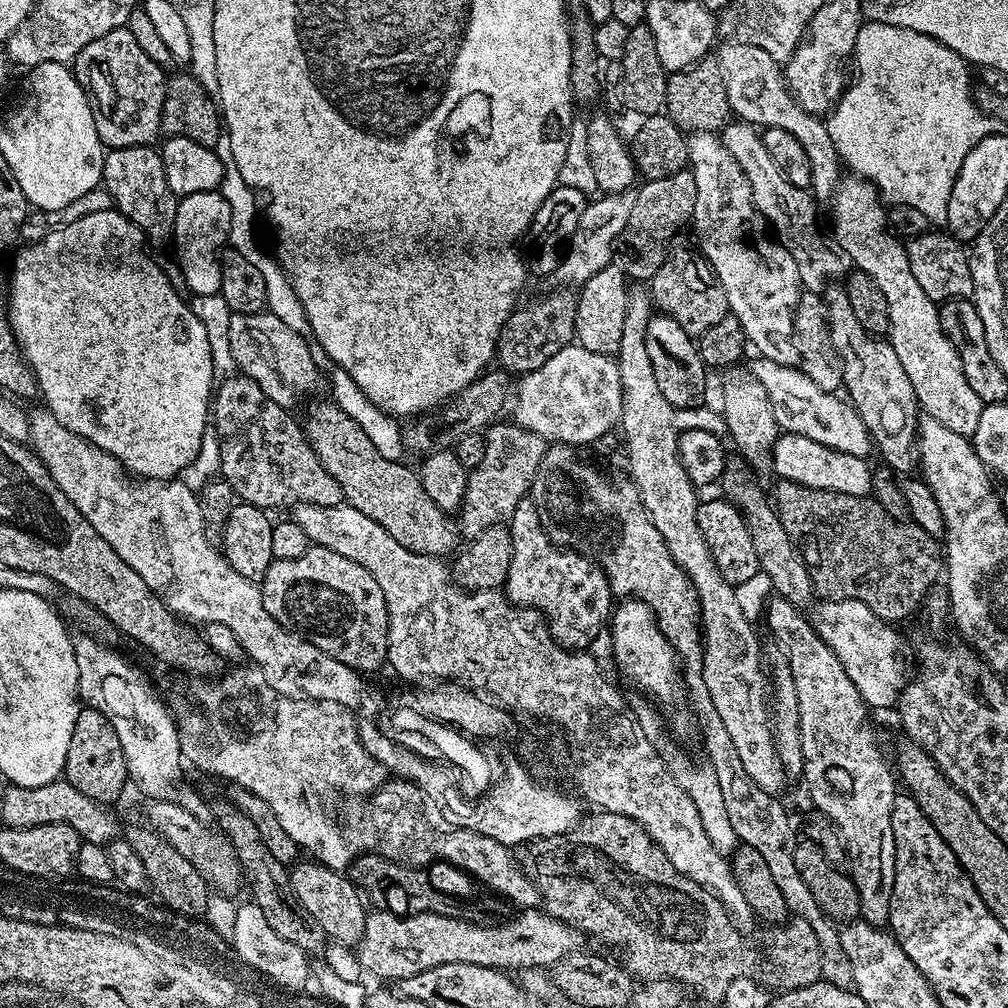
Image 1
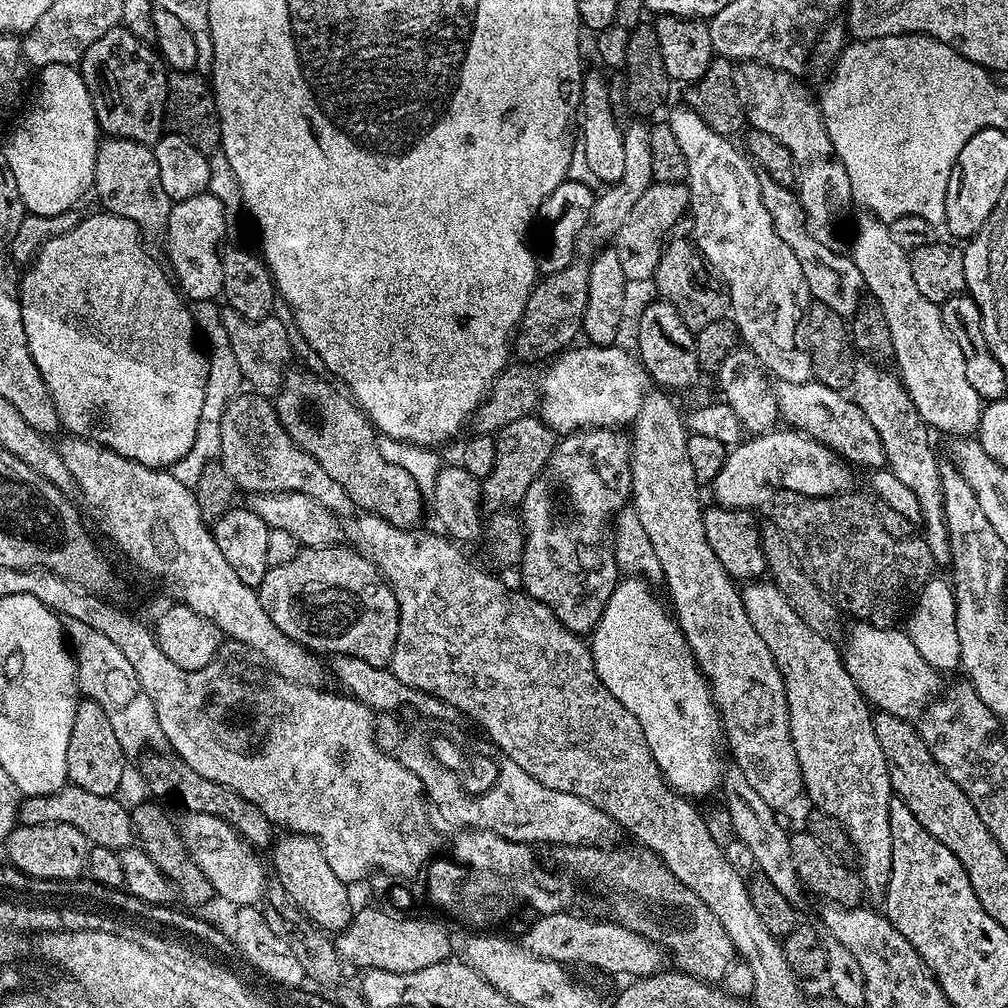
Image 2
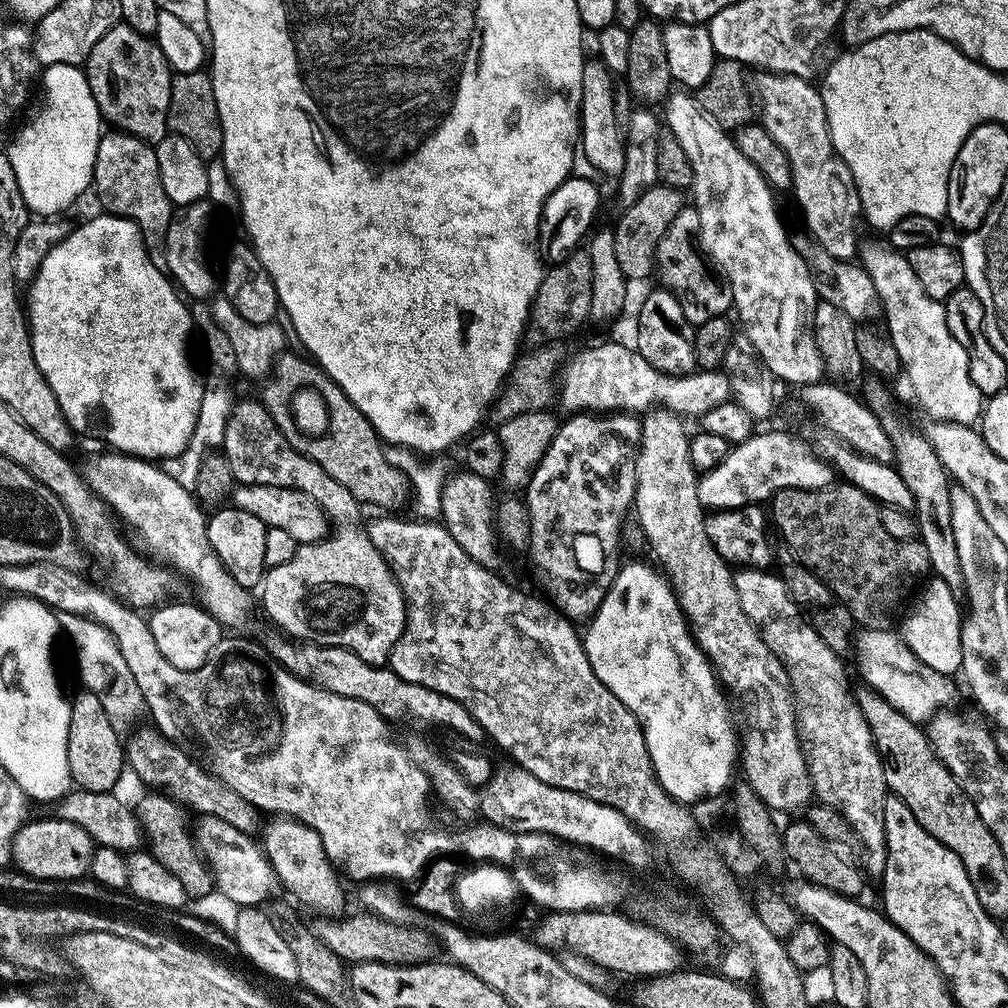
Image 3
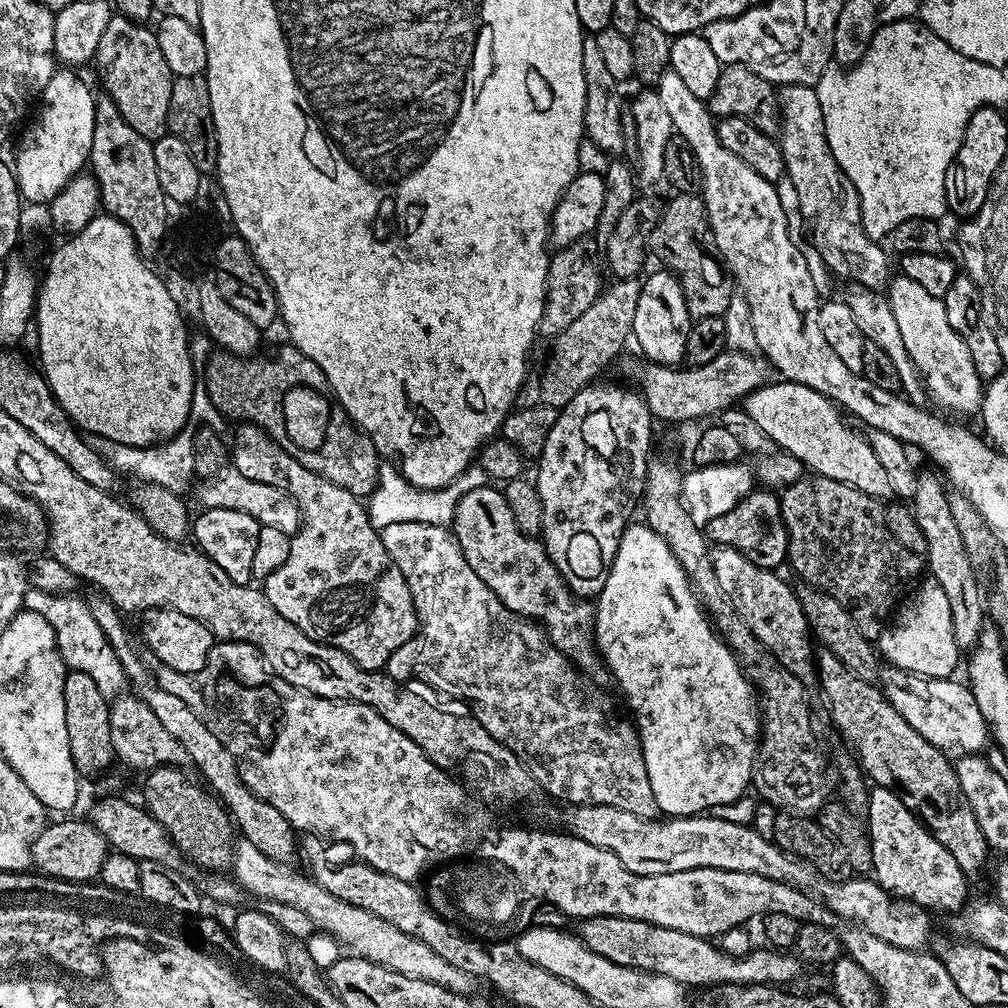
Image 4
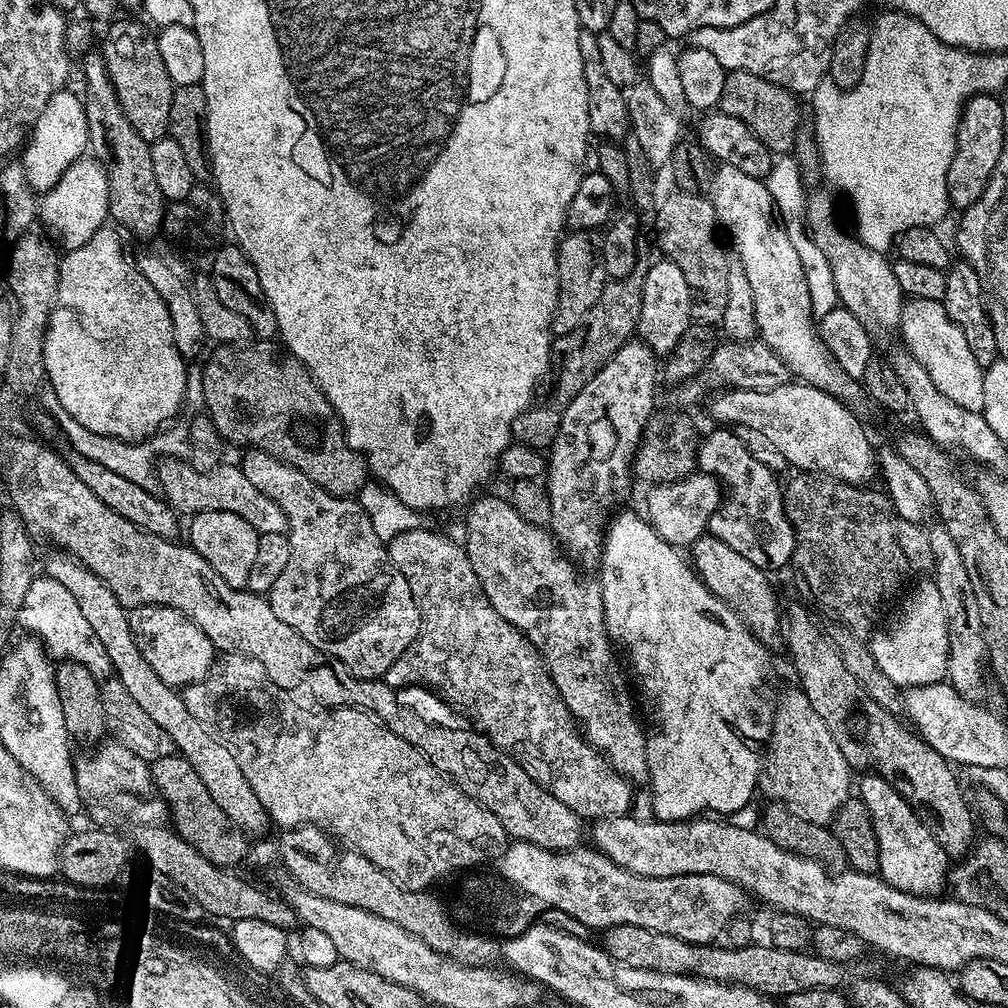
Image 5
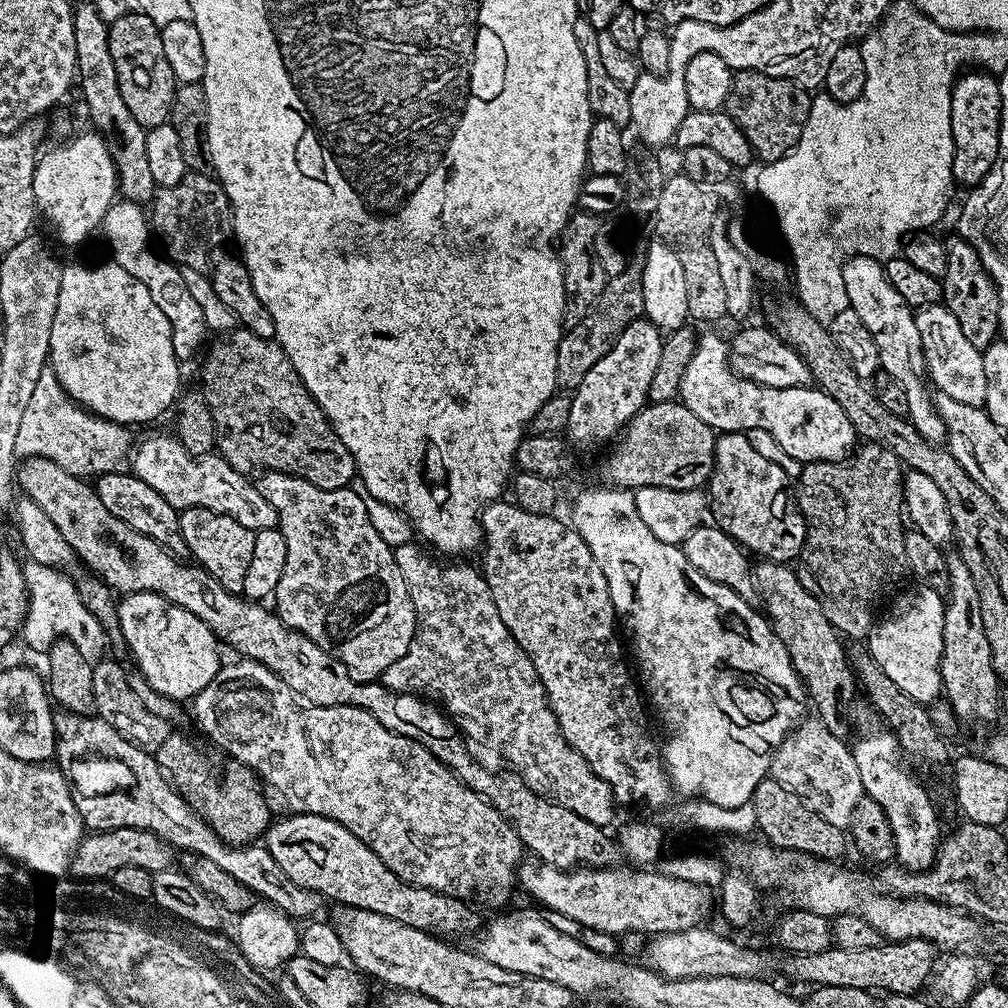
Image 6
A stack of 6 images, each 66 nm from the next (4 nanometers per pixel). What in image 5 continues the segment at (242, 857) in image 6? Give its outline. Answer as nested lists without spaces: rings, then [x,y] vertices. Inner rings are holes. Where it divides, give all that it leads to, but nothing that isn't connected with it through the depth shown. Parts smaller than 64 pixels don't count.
[[[108,743],[93,747],[96,749],[85,756],[75,757],[76,785],[81,805],[92,811],[93,818],[98,820],[96,822],[121,816],[124,820],[132,820],[133,825],[163,825],[169,819],[168,804],[160,797],[156,783],[152,780],[149,761],[138,758],[134,750],[130,750],[122,743]]]

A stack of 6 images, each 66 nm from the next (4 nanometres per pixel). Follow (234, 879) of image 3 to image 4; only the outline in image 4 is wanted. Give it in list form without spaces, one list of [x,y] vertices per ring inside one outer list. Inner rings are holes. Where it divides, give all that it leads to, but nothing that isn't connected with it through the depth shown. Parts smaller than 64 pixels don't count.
[[[240,838],[235,841],[235,845],[236,852],[232,856],[230,872],[249,897],[256,896],[257,901],[284,902],[302,910],[310,918],[312,925],[321,933],[332,936],[353,956],[361,956],[390,970],[398,970],[398,974],[406,974],[408,978],[422,978],[424,982],[446,986],[446,990],[454,990],[463,996],[477,991],[476,977],[458,970],[458,966],[450,966],[450,962],[434,954],[434,950],[430,950],[426,942],[418,942],[418,938],[402,934],[398,926],[390,926],[390,922],[378,918],[378,914],[370,914],[370,910],[362,910],[358,906],[350,906],[350,902],[342,902],[342,898],[330,894],[330,890],[323,888],[316,879],[295,872],[291,863],[280,863],[274,858],[268,858],[253,843]]]

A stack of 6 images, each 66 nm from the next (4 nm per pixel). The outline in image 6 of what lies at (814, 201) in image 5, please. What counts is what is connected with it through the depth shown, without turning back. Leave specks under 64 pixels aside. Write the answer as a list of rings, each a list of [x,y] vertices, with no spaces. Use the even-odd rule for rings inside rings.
[[[854,256],[845,259],[842,282],[846,288],[848,306],[858,314],[858,319],[870,330],[874,346],[878,346],[878,358],[883,372],[890,374],[906,390],[906,402],[910,402],[907,419],[931,444],[939,445],[945,439],[944,423],[932,405],[929,385],[926,383],[926,365],[922,338],[918,334],[914,309],[898,290],[888,281],[885,265],[869,256]]]

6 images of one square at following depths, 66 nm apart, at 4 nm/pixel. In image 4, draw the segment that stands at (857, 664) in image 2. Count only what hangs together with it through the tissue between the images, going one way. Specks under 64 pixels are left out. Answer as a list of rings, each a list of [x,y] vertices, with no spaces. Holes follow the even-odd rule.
[[[888,666],[882,672],[882,691],[884,697],[894,706],[894,710],[898,710],[898,714],[902,714],[902,718],[906,718],[906,722],[910,722],[910,726],[914,726],[914,730],[918,730],[918,734],[922,734],[922,738],[926,738],[926,742],[930,742],[933,749],[940,751],[941,748],[944,754],[980,754],[985,751],[983,748],[990,744],[988,724],[982,718],[982,710],[978,710],[978,702],[974,702],[974,694],[967,683],[960,681],[959,684],[956,678],[943,680],[919,676]]]

